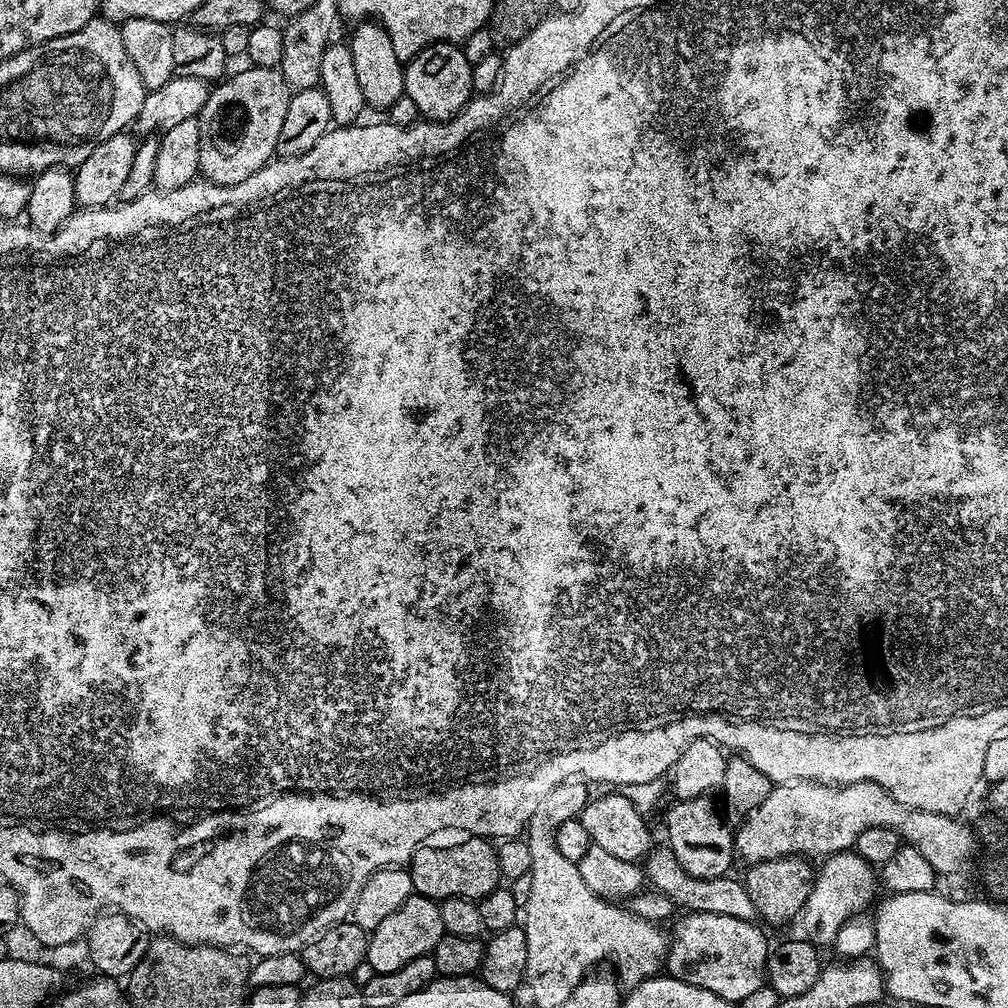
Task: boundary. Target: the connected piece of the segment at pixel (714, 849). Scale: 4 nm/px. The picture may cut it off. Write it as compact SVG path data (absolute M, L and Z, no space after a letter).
M699 796L694 800L676 800L673 808L668 812L668 840L667 847L671 848L674 858L694 878L713 880L719 876L729 875L732 860L734 861L734 832L726 819L725 813L718 807L712 796Z

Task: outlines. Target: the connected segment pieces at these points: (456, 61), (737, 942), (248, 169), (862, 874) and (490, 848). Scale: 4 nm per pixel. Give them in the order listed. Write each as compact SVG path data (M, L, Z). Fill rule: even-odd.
M455 43L426 46L413 60L404 64L404 94L414 98L414 106L418 106L421 117L432 122L451 120L473 99L472 66L466 60L463 47Z
M688 912L685 917L670 936L667 975L735 1002L742 1002L754 990L765 987L770 943L759 923L705 912Z
M247 66L209 91L200 115L200 176L210 184L246 182L277 155L278 134L292 92L279 67Z
M856 851L835 852L827 857L816 872L816 885L810 890L810 898L802 913L807 939L817 946L831 945L838 930L847 920L853 919L878 892L878 876L873 865L859 856Z
M468 836L461 840L464 840L461 844L452 844L449 848L421 846L416 849L410 861L415 895L429 896L437 902L446 898L466 898L478 902L501 887L502 877L493 841L482 836Z

